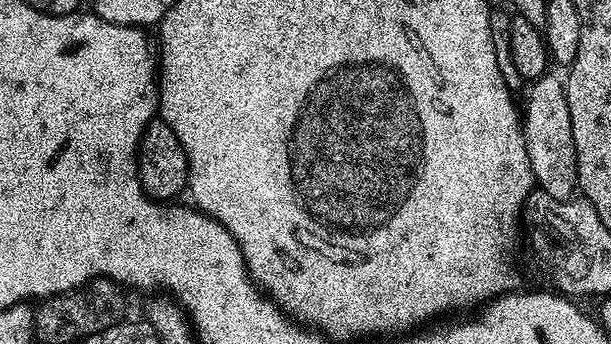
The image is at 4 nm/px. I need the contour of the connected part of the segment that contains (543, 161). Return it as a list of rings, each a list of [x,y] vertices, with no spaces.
[[[546,72],[532,79],[530,86],[527,90],[529,95],[525,98],[525,110],[523,106],[523,129],[533,181],[540,190],[547,192],[547,196],[566,202],[578,193],[578,188],[575,140],[571,136],[571,112],[567,108],[565,83],[553,72]]]

